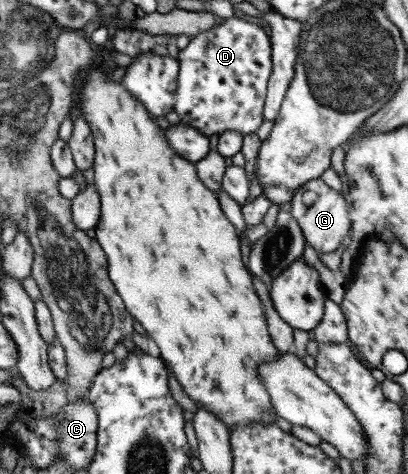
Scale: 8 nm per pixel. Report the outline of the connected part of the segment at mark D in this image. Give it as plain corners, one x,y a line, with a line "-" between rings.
239,17
227,18
219,26
191,38
189,44
179,52
179,89
175,97
175,109
182,124
198,128
208,137
225,131
239,131
243,134
257,132
265,122
265,106
268,99
269,80
273,75
272,36
254,23

